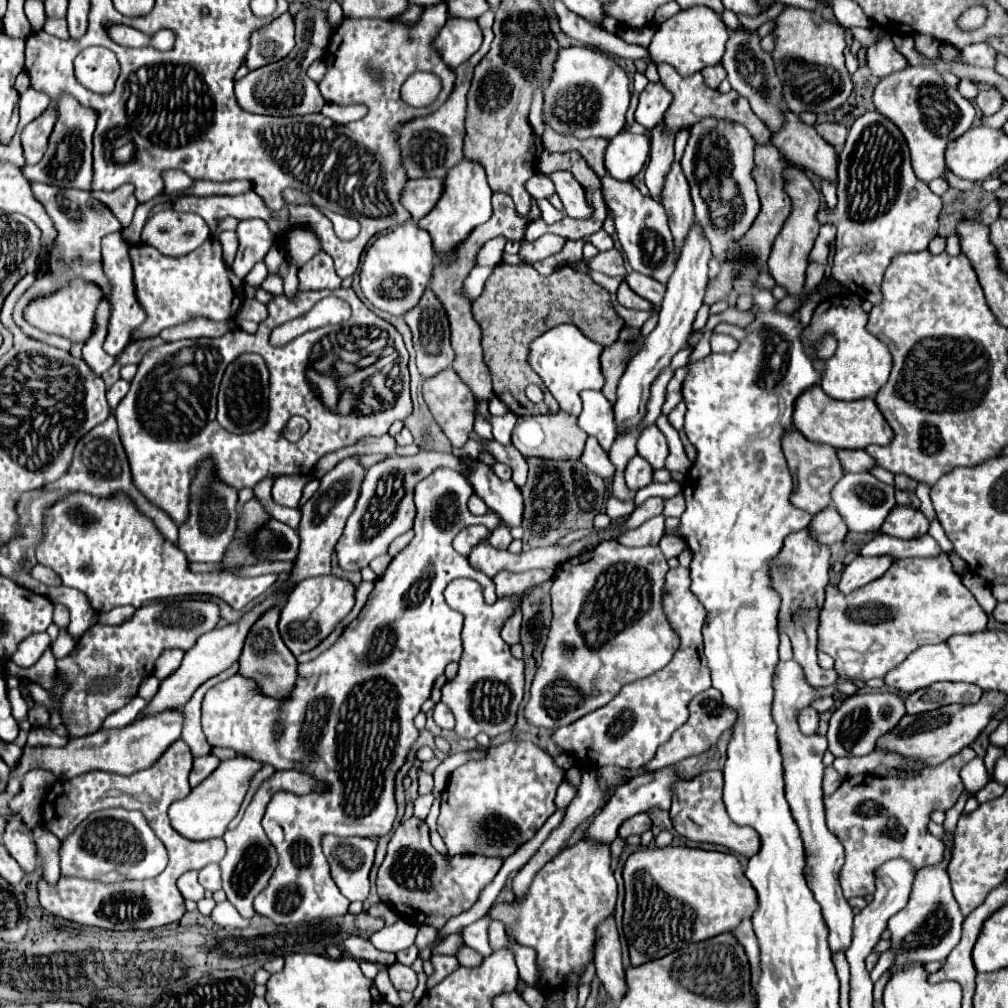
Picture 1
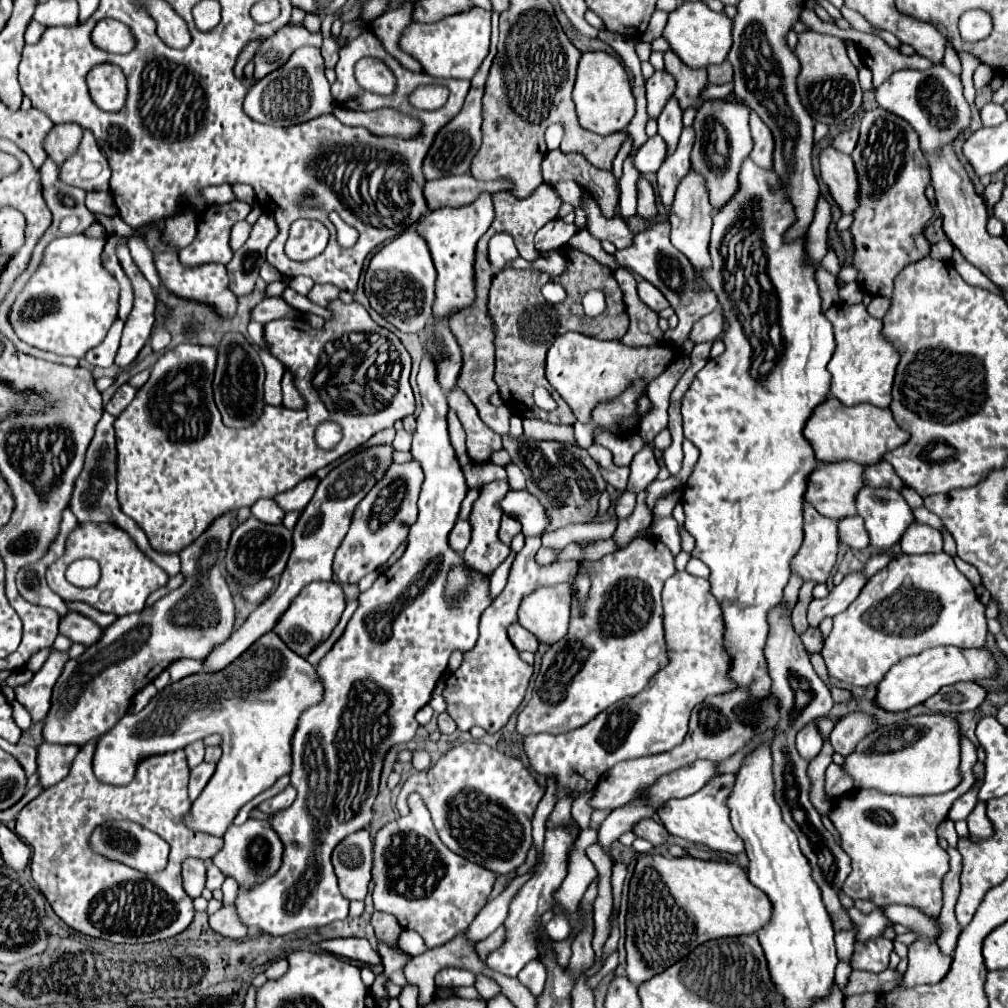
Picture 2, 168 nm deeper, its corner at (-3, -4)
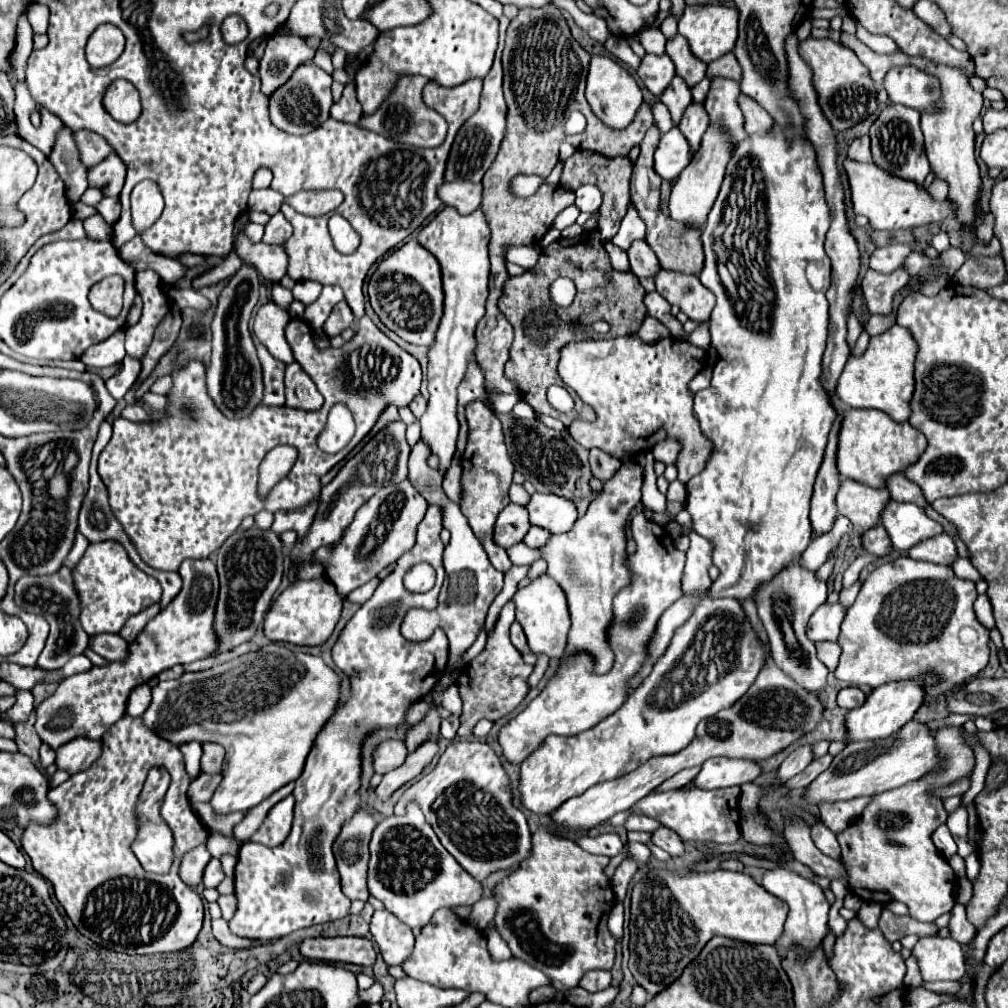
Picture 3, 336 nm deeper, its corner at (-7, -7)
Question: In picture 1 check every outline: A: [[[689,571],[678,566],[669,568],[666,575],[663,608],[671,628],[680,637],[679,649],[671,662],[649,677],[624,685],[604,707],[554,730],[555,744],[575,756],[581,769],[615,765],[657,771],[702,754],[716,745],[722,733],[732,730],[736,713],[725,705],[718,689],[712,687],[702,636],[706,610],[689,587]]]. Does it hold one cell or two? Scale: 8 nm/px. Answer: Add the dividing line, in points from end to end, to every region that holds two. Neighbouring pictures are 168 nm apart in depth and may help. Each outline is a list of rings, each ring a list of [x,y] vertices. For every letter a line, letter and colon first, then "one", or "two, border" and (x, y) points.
A: two, border (711, 685), (688, 703), (689, 714), (686, 720), (655, 751), (644, 767)

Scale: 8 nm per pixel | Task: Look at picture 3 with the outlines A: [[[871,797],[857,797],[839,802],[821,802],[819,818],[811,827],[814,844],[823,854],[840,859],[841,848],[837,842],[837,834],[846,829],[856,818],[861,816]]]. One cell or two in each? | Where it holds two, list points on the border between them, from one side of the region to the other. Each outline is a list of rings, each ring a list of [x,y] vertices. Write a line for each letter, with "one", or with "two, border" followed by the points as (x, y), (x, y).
A: two, border (819, 817), (827, 827), (836, 835)

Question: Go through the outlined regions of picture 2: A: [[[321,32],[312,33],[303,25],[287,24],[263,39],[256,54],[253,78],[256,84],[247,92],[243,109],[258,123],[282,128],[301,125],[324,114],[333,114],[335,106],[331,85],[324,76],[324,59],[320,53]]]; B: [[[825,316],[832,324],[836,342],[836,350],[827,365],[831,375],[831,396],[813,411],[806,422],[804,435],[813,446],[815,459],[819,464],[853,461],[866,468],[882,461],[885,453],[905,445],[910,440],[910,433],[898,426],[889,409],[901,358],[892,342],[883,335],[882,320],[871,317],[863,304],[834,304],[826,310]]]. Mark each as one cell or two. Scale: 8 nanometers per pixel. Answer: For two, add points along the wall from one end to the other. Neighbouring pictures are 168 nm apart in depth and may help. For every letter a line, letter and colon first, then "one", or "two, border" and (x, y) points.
A: two, border (319, 48), (314, 46), (298, 48), (280, 66), (256, 80)
B: two, border (831, 396), (847, 405), (871, 403), (888, 409)

